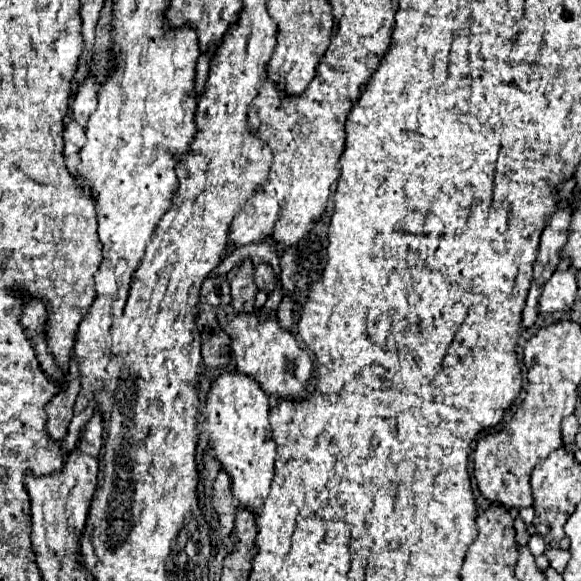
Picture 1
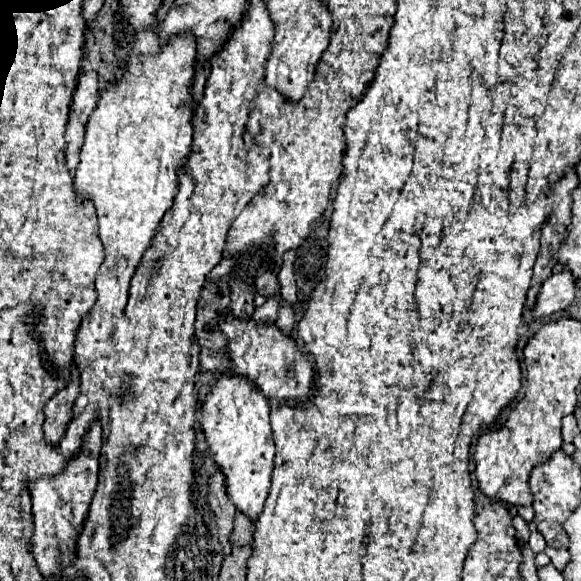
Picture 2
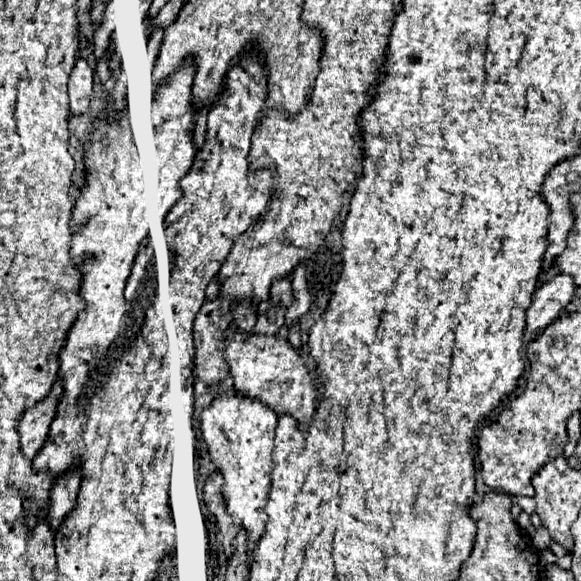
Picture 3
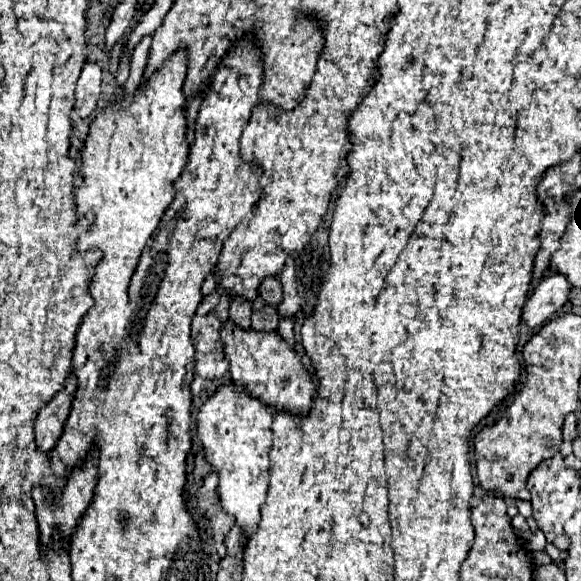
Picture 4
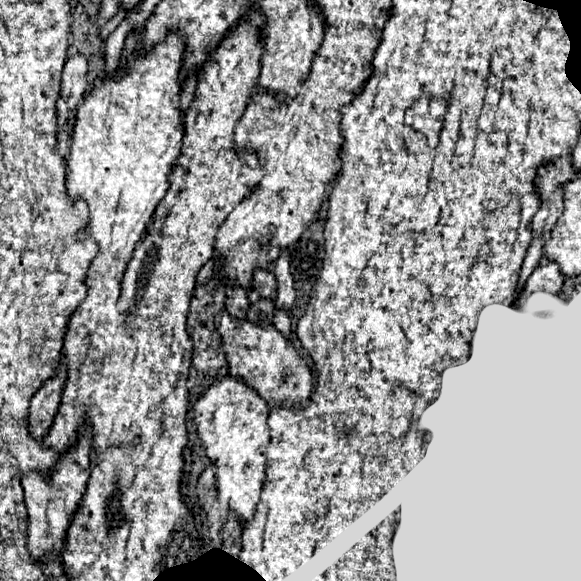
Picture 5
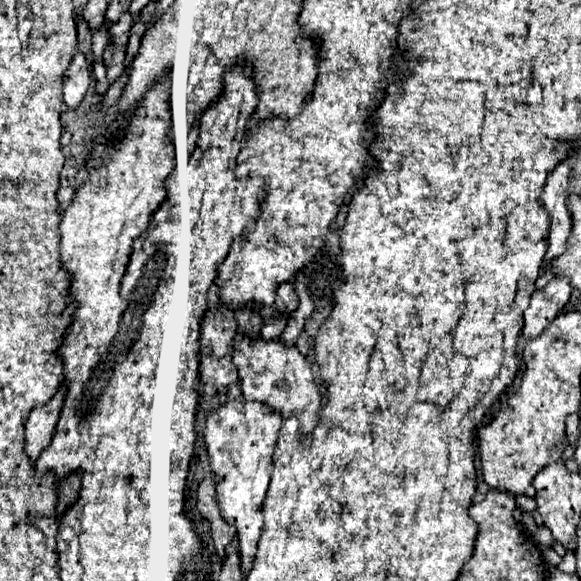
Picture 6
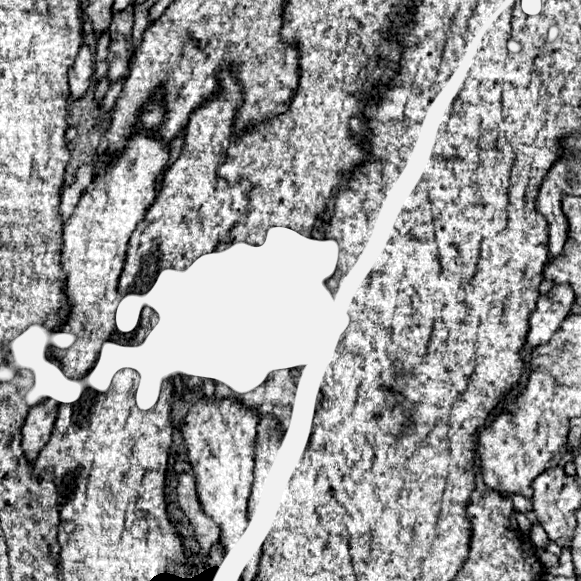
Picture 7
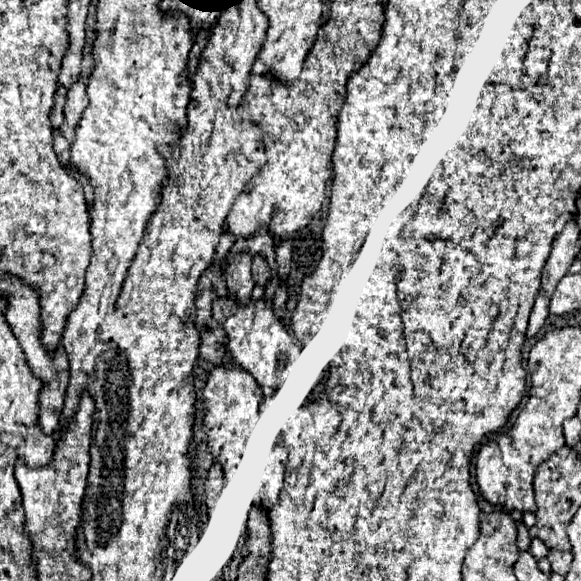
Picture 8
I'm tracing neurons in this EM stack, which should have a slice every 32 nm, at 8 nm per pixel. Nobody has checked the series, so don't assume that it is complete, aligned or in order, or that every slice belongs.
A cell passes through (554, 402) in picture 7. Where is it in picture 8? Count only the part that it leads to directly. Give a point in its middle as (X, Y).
(560, 361)

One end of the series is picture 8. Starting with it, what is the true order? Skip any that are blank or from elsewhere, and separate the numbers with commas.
8, 1, 2, 5, 4, 3, 6, 7

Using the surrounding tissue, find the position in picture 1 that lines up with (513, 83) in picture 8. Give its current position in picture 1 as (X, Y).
(502, 77)

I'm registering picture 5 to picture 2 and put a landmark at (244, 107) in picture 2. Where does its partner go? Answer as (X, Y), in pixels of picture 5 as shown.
(238, 102)

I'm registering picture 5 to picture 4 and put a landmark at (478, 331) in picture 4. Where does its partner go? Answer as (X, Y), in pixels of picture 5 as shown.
(469, 323)

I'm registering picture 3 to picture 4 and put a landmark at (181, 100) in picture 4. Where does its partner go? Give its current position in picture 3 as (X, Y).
(192, 98)

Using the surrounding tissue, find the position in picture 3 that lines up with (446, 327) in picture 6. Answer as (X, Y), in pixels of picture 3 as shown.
(447, 325)

